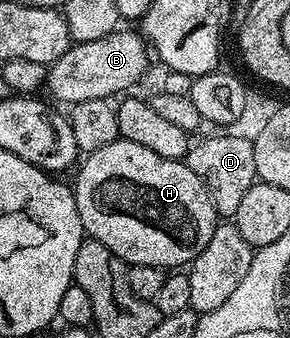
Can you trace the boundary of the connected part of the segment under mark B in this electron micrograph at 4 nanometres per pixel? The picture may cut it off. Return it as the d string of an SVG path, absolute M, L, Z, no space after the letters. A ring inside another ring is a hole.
M118 29L112 31L110 35L107 37L99 37L95 41L87 41L86 43L73 43L67 49L67 53L63 53L63 57L59 57L53 63L48 64L47 74L43 80L44 86L47 88L49 86L49 91L54 95L55 98L58 99L59 102L65 103L64 105L72 105L75 103L82 103L83 101L91 101L92 99L109 99L110 97L114 97L113 95L120 96L122 93L120 91L125 91L128 87L133 87L137 82L140 81L141 78L145 75L145 66L148 65L149 59L151 63L151 55L147 50L147 43L144 38L136 30L133 31L124 31L124 29Z

